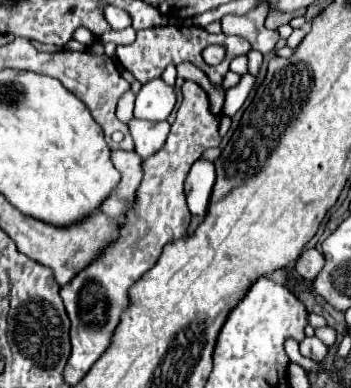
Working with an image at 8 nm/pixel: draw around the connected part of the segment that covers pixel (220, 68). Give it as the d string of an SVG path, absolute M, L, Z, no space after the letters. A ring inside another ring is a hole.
M173 25L173 27L153 27L153 29L145 29L145 31L137 31L137 39L131 45L123 45L117 47L117 57L119 61L125 65L127 71L131 71L135 75L137 81L147 83L149 79L161 77L161 73L165 71L167 65L177 65L177 63L193 63L195 67L199 67L211 81L211 85L215 87L223 87L223 77L229 71L229 63L233 57L237 55L245 55L249 53L251 45L247 43L247 39L243 37L229 37L229 35L211 35L207 31L203 31L203 27L191 25L191 27L183 27L183 25ZM209 45L223 45L225 47L225 59L219 65L207 65L201 57L203 49Z

